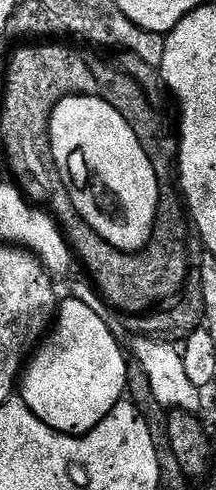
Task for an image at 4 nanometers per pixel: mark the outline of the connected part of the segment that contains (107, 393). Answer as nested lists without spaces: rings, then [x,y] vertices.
[[[70,295],[58,302],[53,328],[42,338],[21,374],[21,399],[50,429],[68,435],[82,435],[97,426],[124,400],[127,393],[128,354],[119,346],[120,338],[110,329],[108,319]]]

